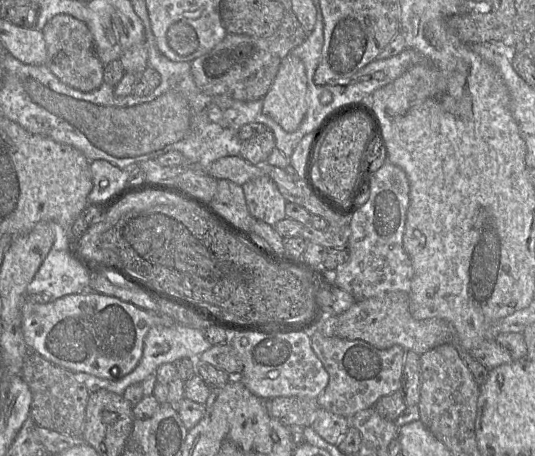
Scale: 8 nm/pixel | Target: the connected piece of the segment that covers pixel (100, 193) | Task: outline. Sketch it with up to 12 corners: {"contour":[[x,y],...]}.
{"contour":[[90,162],[89,204],[108,204],[128,183],[129,169]]}

